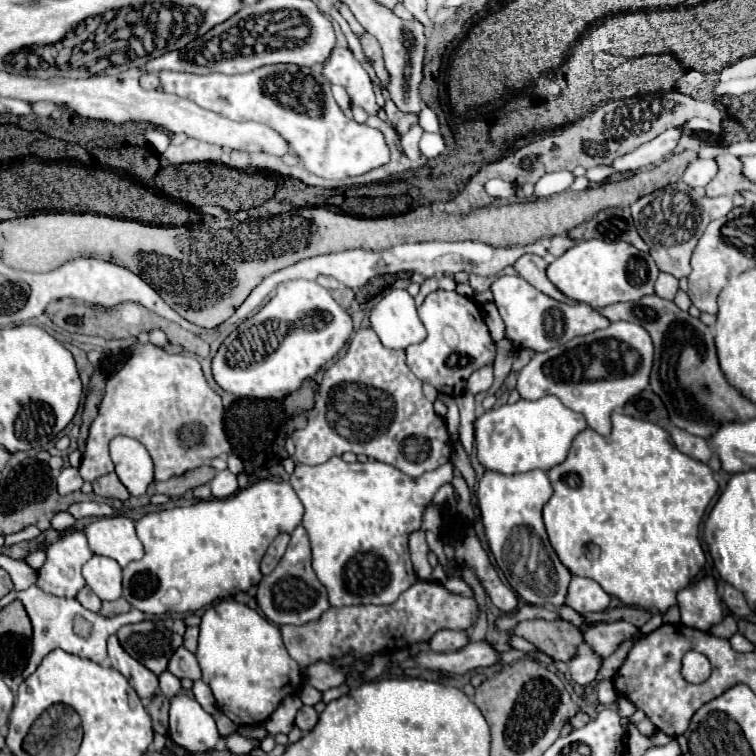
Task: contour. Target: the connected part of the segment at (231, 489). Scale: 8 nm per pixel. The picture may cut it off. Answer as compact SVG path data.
M229 470L219 472L213 480L211 480L211 493L214 498L225 498L233 496L237 492L237 476L231 474Z

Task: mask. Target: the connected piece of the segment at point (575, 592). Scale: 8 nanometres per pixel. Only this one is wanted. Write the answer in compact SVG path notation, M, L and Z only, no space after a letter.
M573 576L569 584L569 594L567 594L567 606L571 606L577 612L601 612L609 606L611 596L591 578L581 578Z

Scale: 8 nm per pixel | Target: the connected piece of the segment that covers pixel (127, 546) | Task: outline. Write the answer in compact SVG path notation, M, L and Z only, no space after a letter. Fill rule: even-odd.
M127 516L99 518L89 522L83 528L83 534L89 540L89 548L99 554L127 566L133 560L143 556L143 546L135 534L135 522Z

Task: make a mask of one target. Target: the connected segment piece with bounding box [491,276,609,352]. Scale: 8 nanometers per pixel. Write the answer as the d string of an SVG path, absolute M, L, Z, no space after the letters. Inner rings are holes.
M501 276L493 282L491 290L493 290L493 302L507 326L507 336L519 348L545 352L545 350L551 350L553 346L561 346L573 340L575 336L591 334L593 330L605 328L609 324L609 320L601 318L601 314L597 314L597 310L593 310L589 304L569 306L563 302L557 302L547 294L539 292L537 288L533 288L521 276Z

